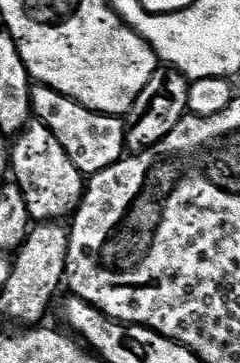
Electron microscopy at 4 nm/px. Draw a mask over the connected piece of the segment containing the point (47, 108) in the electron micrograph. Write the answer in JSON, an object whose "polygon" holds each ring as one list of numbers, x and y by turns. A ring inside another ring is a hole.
{"polygon":[[36,83,31,89,31,111,34,119,40,120,49,130,53,130,53,138,65,146,65,154,73,158,73,166,81,170,84,177,95,176,101,170,113,166,119,160,122,160,127,147,127,130,124,121,117,116,106,116,104,112,94,112,85,106,81,106,75,100,70,100,65,94,53,90,48,84]]}

